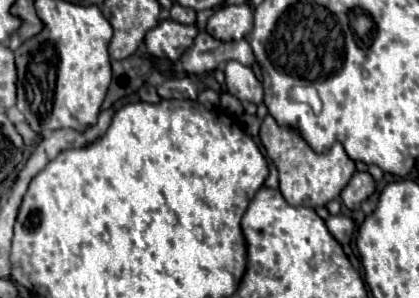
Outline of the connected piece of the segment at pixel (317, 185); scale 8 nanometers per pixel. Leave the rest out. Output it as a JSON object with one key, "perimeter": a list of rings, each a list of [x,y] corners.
{"perimeter":[[[273,116],[263,118],[259,138],[265,146],[267,156],[279,170],[279,192],[291,206],[325,206],[329,200],[339,198],[341,190],[355,174],[355,164],[353,160],[349,160],[343,146],[335,146],[325,154],[315,154],[297,132],[279,126]]]}

